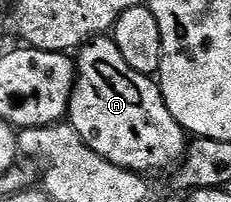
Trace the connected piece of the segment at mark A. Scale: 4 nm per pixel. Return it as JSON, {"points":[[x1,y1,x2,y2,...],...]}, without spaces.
{"points":[[111,37,93,38,75,55,76,81,68,98,67,121,91,150,107,162,137,172,175,167,186,153,186,132,170,116,159,85,126,64]]}

